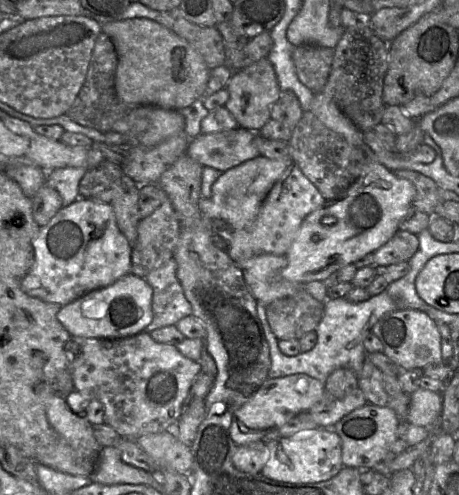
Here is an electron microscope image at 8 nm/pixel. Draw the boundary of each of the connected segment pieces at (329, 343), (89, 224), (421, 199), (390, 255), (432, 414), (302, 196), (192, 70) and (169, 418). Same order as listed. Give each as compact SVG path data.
M385 291L379 295L370 296L367 300L359 303L349 302L345 298L327 299L324 302L323 318L315 330L317 343L314 348L307 352L300 352L296 356L287 356L279 349L278 339L268 324L266 307L267 305L258 302L257 313L270 351L269 378L306 374L322 382L325 382L329 375L339 368L351 369L359 379L367 355L364 348L365 338L385 314L399 310L394 300Z
M78 198L40 227L33 241L34 261L21 282L29 296L60 306L109 286L131 272L132 246L119 230L113 207Z
M396 170L394 174L409 180L415 187L416 195L412 202L413 208L434 217L440 188L429 177L410 170Z
M397 231L392 238L374 253L374 267L382 269L392 264L409 262L419 247L418 236Z
M417 389L410 394L407 422L416 426L429 427L440 419L442 413L442 394Z
M288 160L286 170L267 194L253 224L246 229L231 233L227 247L228 255L236 264L262 253L286 256L305 217L321 207L325 201L298 165Z
M148 18L117 20L104 23L102 32L110 38L117 54L115 91L122 103L129 106L151 105L179 112L205 96L211 70L188 41L160 23Z
M146 332L120 339L71 336L66 343L66 355L75 390L98 399L105 409L104 423L111 426L121 438L134 441L141 436L172 430L175 427L190 400L192 383L201 371L199 361L184 357L172 344L154 341Z

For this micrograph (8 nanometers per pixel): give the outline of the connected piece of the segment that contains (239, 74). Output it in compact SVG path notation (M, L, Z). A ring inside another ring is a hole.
M267 56L246 68L234 71L226 89L229 98L224 107L239 127L259 134L260 129L271 118L271 108L281 94L274 68Z

